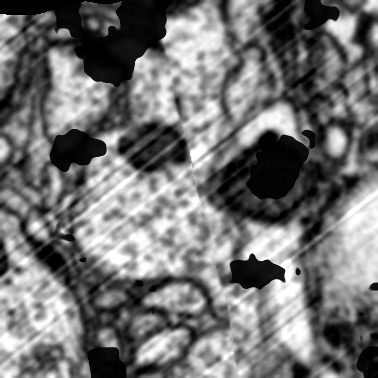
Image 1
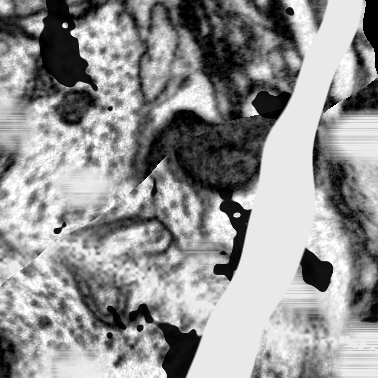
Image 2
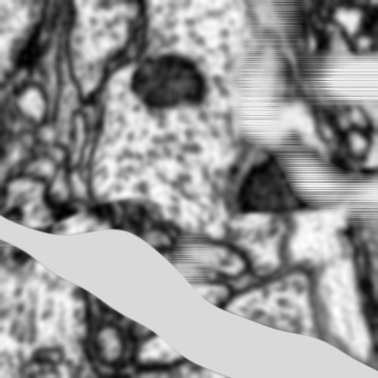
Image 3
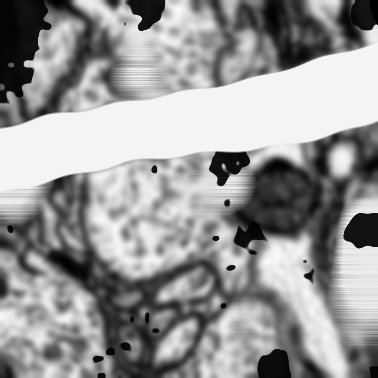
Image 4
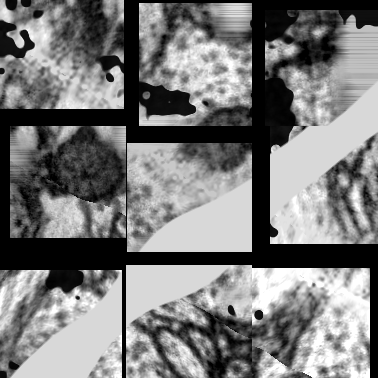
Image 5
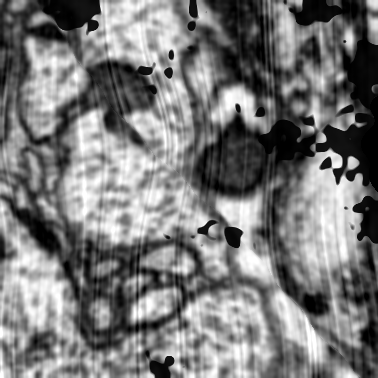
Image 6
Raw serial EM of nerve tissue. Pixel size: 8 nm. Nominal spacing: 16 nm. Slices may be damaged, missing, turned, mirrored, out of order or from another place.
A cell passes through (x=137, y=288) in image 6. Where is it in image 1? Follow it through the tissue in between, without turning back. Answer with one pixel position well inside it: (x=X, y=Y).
(x=144, y=322)

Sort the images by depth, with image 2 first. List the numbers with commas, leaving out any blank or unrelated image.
2, 4, 5, 1, 3, 6

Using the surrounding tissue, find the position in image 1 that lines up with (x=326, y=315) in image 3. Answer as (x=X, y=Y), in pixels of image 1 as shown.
(x=271, y=323)

